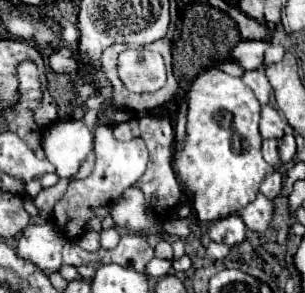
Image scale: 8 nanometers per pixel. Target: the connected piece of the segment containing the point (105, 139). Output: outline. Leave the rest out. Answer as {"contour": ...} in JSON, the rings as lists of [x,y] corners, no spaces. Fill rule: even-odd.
{"contour":[[[103,126],[95,134],[95,166],[87,178],[73,180],[67,186],[67,192],[53,208],[53,218],[59,230],[65,232],[69,240],[75,240],[83,230],[89,218],[93,218],[93,210],[97,206],[107,206],[115,202],[129,186],[133,186],[147,168],[147,146],[141,138],[133,138],[121,142],[113,136],[113,130]]]}

